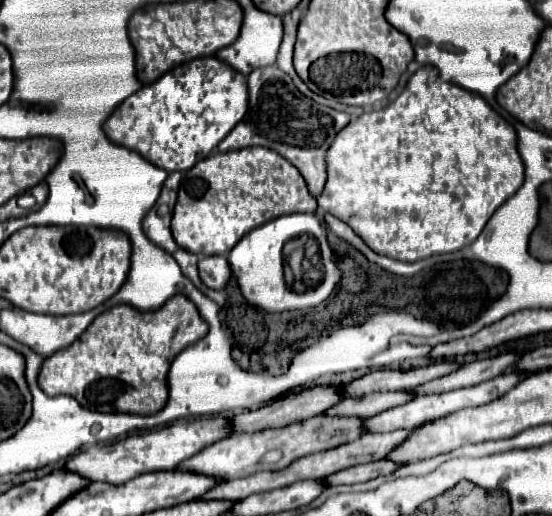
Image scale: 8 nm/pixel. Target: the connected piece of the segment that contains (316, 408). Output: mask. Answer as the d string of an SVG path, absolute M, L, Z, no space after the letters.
M313 386L301 392L291 392L259 410L243 412L233 420L239 420L239 432L255 432L259 428L281 428L291 420L319 416L343 398L343 386Z

